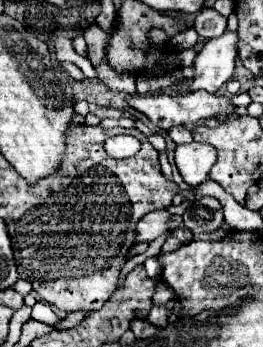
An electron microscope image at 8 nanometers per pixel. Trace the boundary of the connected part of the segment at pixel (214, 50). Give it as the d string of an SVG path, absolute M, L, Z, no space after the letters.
M224 33L222 37L210 39L192 65L194 77L190 81L190 91L204 89L208 93L216 93L224 83L228 83L238 57L236 45L238 33Z

